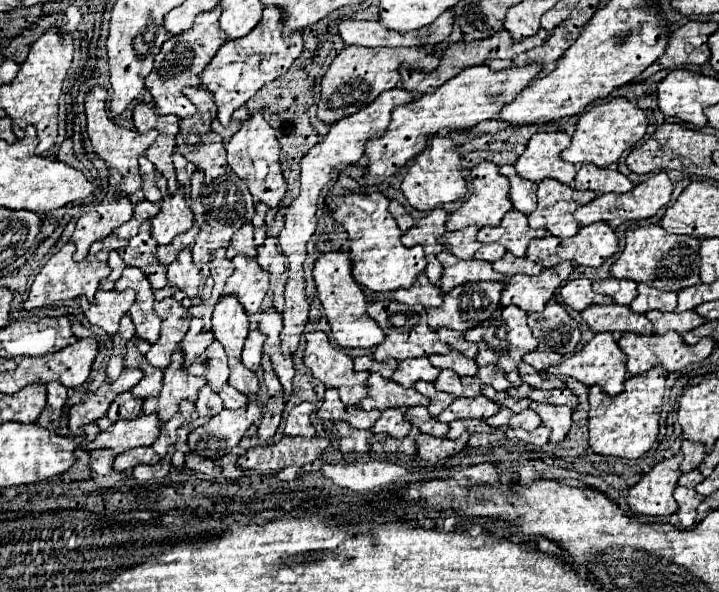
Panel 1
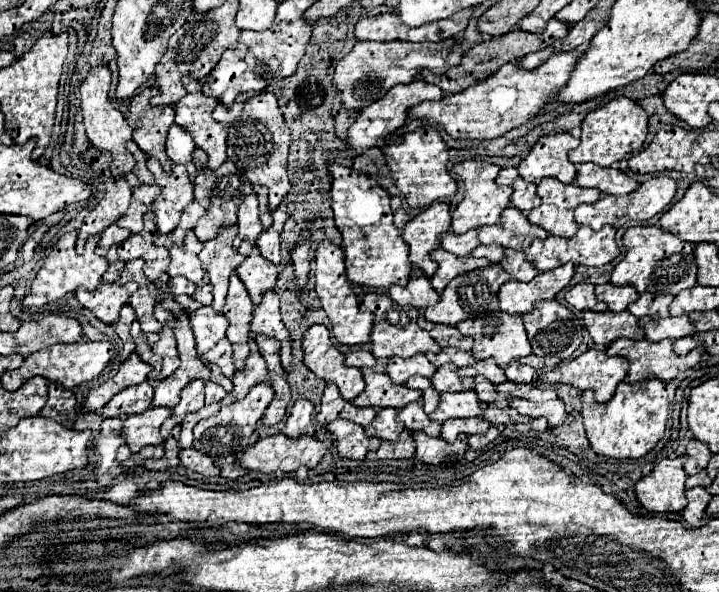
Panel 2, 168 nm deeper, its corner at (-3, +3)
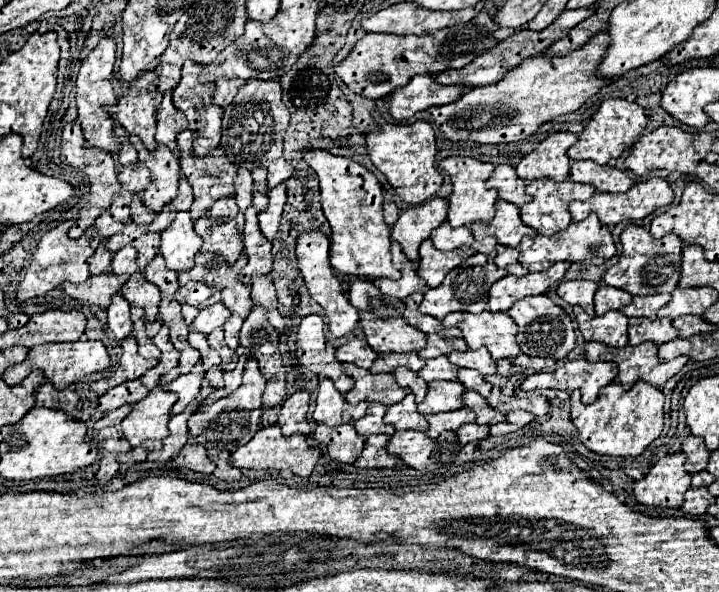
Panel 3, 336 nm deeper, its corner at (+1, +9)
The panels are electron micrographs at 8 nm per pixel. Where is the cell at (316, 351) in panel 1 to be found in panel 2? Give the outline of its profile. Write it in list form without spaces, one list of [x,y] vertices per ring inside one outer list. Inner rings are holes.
[[[313,325],[303,339],[305,365],[327,383],[335,383],[345,401],[353,401],[365,387],[361,369],[345,365],[345,353],[333,343],[325,325]]]

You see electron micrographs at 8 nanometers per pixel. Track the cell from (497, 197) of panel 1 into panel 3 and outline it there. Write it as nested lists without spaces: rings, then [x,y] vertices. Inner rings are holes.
[[[445,157],[439,165],[449,173],[453,183],[453,191],[449,195],[449,215],[447,215],[451,227],[471,225],[475,221],[491,221],[495,215],[497,191],[485,189],[485,181],[491,177],[495,167],[491,163],[483,163],[473,157]]]

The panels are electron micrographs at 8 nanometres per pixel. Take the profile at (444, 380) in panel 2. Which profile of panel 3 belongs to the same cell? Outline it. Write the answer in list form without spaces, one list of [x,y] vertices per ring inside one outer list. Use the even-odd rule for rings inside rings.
[[[445,355],[429,359],[425,363],[425,367],[417,373],[421,379],[425,379],[427,383],[435,381],[435,379],[445,379],[445,381],[453,381],[457,379],[457,367],[453,367],[453,363],[449,363],[449,359]]]

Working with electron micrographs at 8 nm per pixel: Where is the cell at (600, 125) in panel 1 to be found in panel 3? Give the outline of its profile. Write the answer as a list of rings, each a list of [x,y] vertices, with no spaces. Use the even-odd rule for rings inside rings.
[[[607,99],[601,103],[599,111],[591,117],[591,121],[585,125],[583,133],[579,135],[579,141],[567,151],[571,159],[591,159],[595,163],[607,165],[611,159],[617,159],[627,147],[631,147],[641,131],[647,125],[645,109],[637,103],[629,103],[627,99]]]

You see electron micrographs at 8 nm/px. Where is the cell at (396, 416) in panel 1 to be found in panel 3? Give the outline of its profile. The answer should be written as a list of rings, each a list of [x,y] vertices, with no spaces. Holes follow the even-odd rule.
[[[369,403],[369,409],[365,413],[365,417],[361,417],[359,421],[355,421],[355,431],[363,437],[375,435],[375,433],[385,433],[385,435],[393,435],[395,429],[391,425],[383,423],[383,415],[385,415],[387,407],[381,403]]]

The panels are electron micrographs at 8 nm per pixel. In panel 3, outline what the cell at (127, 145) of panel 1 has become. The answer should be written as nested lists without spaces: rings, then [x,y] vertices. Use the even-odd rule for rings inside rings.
[[[103,37],[99,41],[99,45],[87,55],[87,59],[83,61],[79,75],[77,75],[77,109],[79,109],[79,125],[83,129],[83,137],[91,147],[101,147],[109,153],[117,153],[119,145],[119,137],[113,131],[113,119],[107,111],[105,105],[113,103],[115,99],[111,99],[111,89],[107,87],[111,77],[113,77],[113,65],[115,65],[115,39],[111,37]]]

